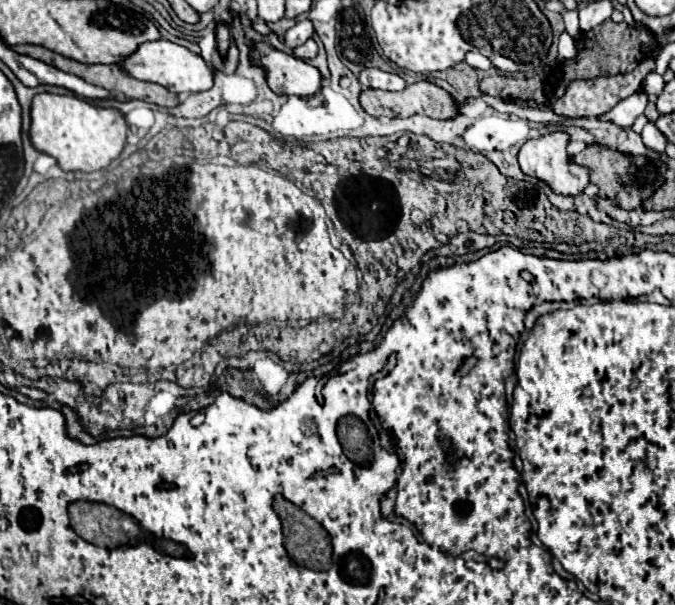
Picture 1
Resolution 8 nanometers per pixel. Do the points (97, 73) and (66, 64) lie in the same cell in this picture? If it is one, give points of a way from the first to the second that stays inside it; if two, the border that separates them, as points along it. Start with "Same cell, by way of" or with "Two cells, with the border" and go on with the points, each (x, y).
Same cell, by way of (82, 71)

